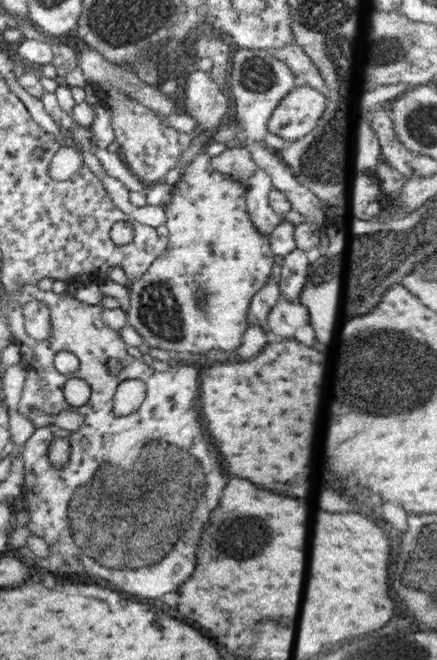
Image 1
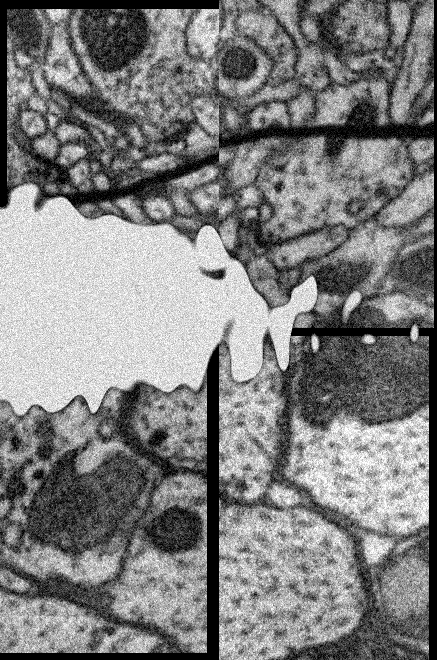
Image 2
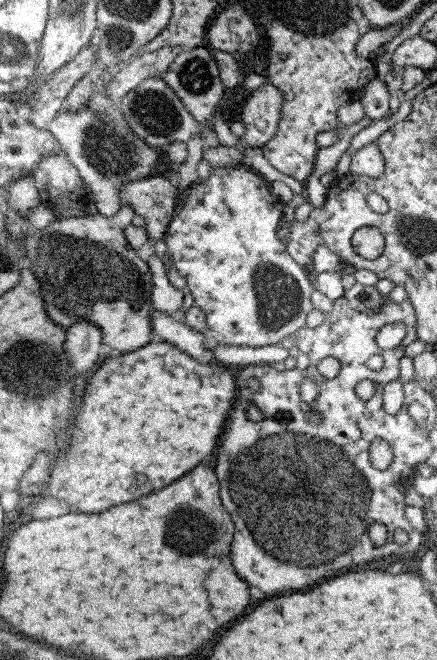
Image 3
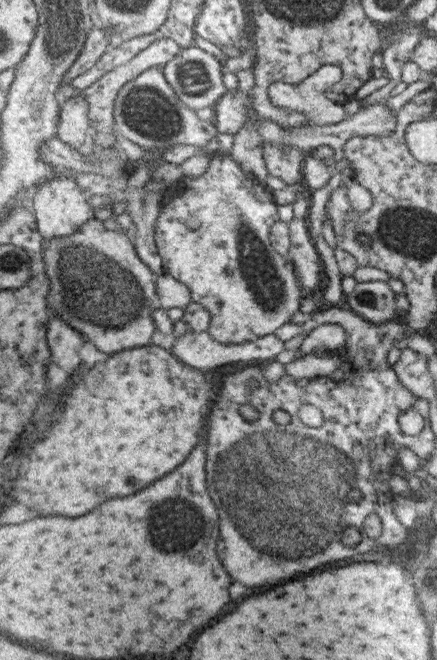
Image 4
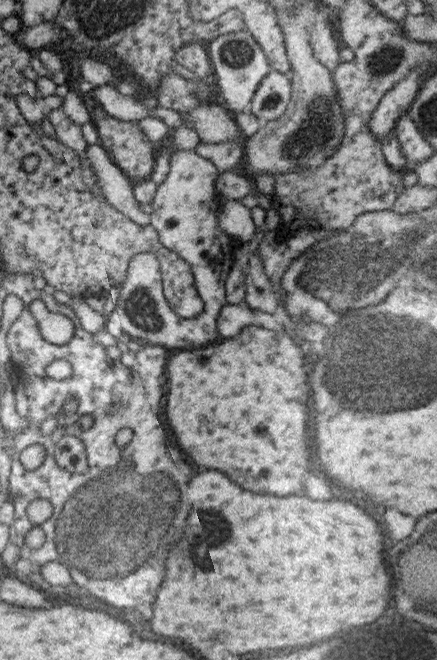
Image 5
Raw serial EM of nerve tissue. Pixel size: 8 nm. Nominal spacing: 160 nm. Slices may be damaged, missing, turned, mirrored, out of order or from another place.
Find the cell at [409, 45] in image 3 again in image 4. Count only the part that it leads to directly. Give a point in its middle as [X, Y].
[432, 56]

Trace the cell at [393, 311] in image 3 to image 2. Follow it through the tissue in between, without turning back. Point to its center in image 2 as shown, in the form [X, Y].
[75, 509]

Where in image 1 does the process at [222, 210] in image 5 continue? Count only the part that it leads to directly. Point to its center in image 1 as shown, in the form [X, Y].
[258, 186]

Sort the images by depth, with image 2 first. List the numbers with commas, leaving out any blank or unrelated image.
2, 5, 1, 3, 4

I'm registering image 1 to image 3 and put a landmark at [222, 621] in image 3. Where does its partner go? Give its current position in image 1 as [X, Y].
[223, 622]

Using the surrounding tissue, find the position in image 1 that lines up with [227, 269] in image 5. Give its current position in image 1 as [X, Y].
[246, 281]

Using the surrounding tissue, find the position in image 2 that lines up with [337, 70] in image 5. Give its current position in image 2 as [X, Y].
[339, 93]

